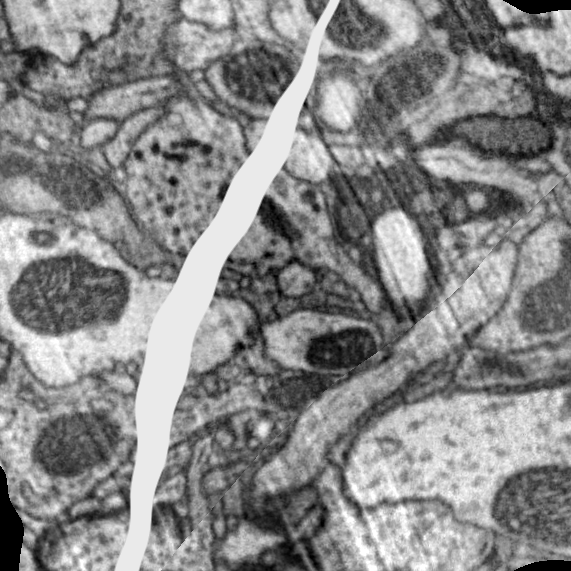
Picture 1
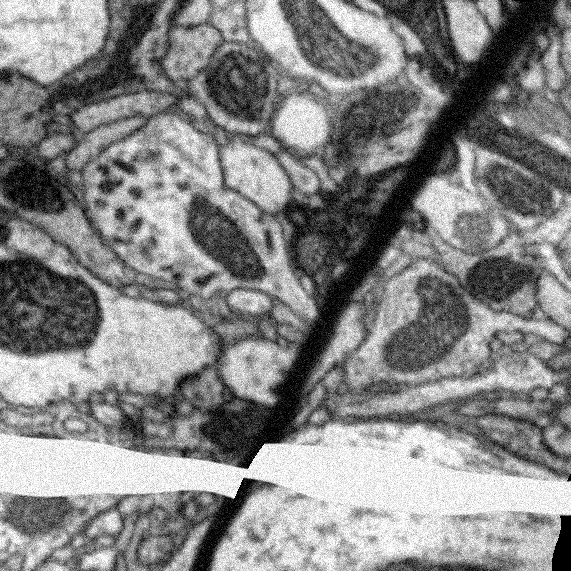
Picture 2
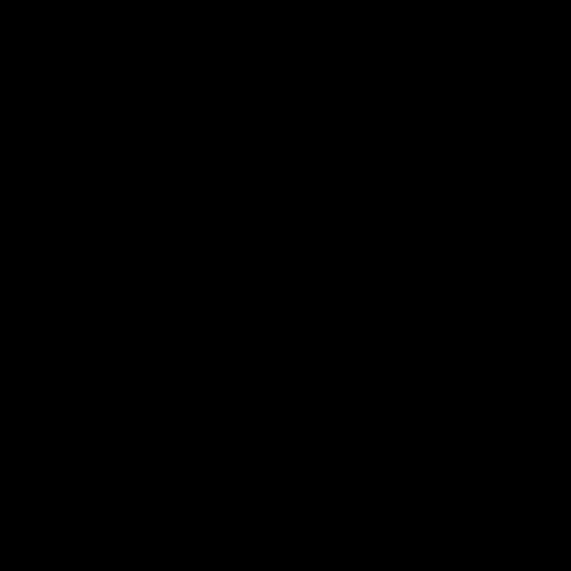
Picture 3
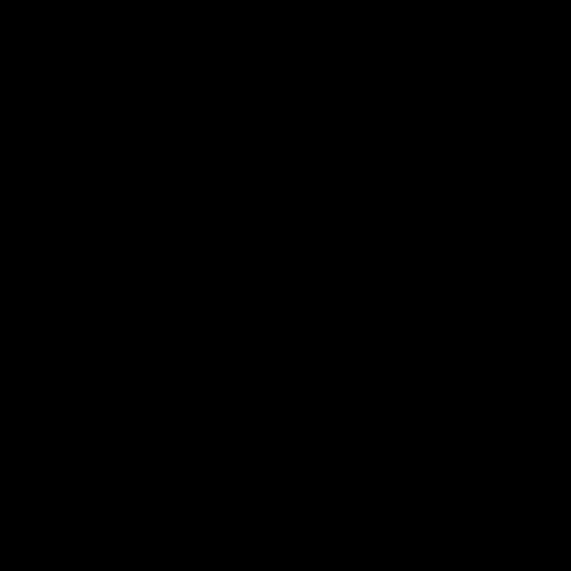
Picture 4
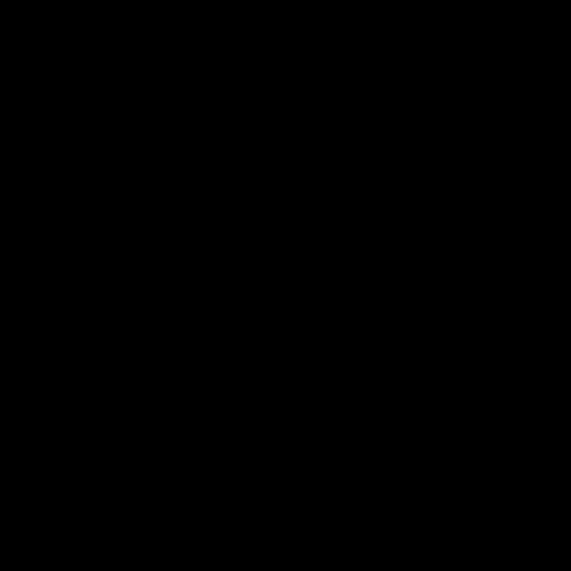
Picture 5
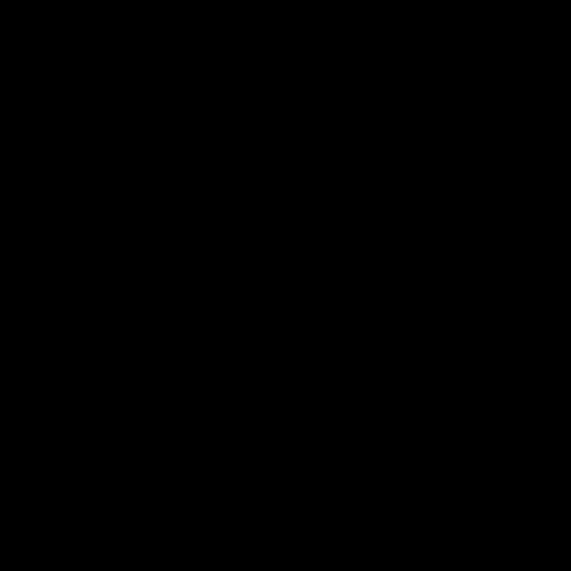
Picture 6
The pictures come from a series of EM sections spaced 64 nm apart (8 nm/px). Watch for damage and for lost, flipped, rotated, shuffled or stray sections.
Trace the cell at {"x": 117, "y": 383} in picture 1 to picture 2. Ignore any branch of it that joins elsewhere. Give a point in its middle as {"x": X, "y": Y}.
{"x": 106, "y": 414}

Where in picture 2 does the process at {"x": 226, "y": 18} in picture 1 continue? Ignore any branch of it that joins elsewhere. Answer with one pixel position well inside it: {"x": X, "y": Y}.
{"x": 195, "y": 11}

